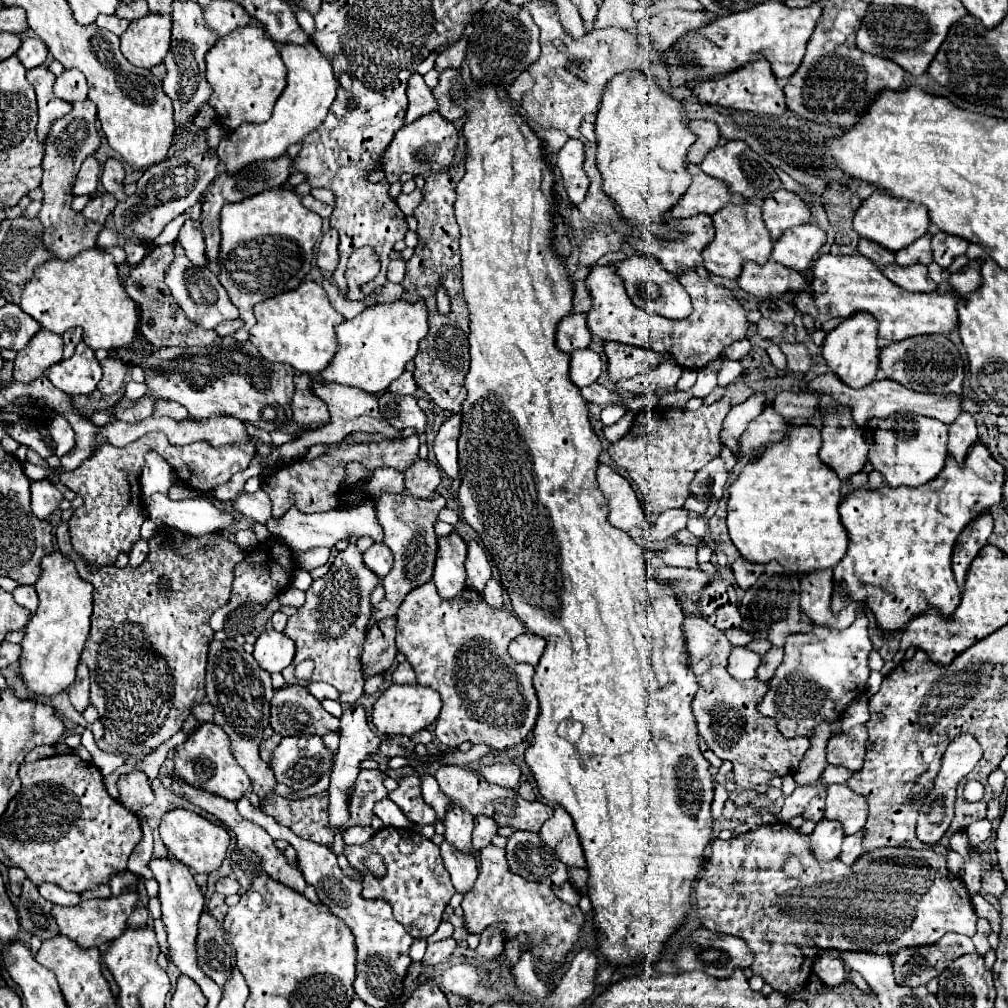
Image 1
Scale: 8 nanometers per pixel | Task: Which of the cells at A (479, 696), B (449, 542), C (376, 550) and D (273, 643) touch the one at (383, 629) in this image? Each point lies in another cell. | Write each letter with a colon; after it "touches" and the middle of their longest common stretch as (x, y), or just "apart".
A: touches (395, 635)
B: apart
C: apart
D: apart

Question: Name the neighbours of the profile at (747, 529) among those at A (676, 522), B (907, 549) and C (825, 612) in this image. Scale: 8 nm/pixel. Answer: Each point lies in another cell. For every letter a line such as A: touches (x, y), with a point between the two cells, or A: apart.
A: apart
B: touches (845, 530)
C: touches (816, 571)

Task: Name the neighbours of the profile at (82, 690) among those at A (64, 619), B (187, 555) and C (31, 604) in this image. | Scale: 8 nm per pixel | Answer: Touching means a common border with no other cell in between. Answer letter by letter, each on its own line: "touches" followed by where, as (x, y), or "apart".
A: touches (74, 678)
B: touches (89, 681)
C: apart

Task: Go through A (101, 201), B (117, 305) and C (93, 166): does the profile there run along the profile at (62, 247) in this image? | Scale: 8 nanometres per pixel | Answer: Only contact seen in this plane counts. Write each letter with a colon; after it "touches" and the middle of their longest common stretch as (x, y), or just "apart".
A: touches (91, 220)
B: touches (74, 255)
C: touches (77, 173)

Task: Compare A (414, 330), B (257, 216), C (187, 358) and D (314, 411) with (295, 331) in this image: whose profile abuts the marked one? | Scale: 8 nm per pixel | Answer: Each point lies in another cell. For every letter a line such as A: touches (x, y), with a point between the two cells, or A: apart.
A: touches (336, 348)
B: touches (263, 301)
C: touches (268, 360)
D: touches (306, 373)

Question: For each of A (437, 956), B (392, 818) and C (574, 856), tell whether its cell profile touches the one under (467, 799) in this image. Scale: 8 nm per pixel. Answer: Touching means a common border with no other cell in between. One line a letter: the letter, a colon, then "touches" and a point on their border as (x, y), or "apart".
A: apart
B: apart
C: touches (546, 820)

